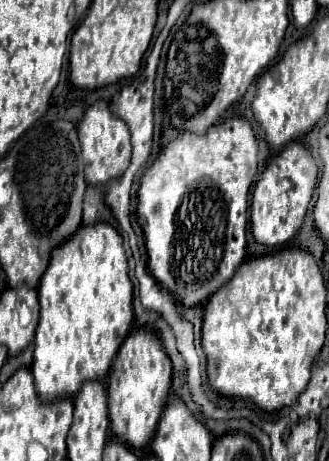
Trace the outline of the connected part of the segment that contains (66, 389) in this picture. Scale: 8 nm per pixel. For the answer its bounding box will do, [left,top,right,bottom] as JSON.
[31,223,133,401]

